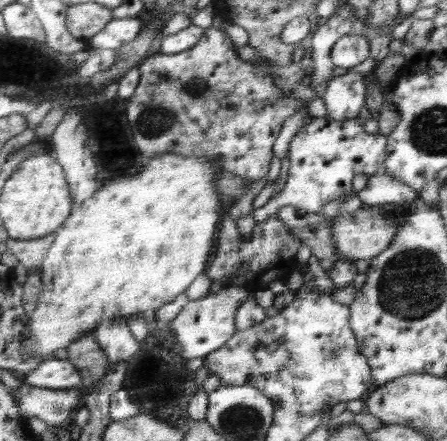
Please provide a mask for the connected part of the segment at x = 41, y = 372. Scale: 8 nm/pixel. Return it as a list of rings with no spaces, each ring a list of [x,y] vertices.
[[[49,357],[37,369],[25,373],[24,376],[25,384],[40,388],[65,390],[78,388],[82,383],[82,374],[69,358]]]

